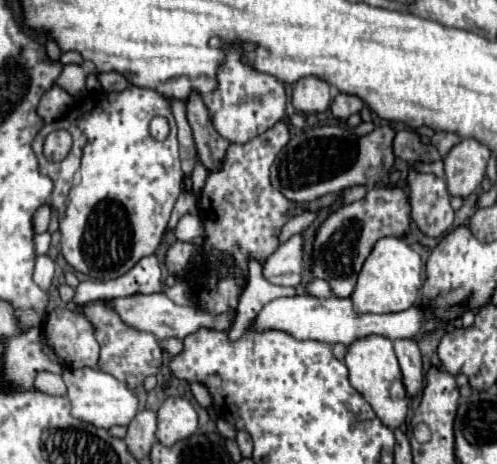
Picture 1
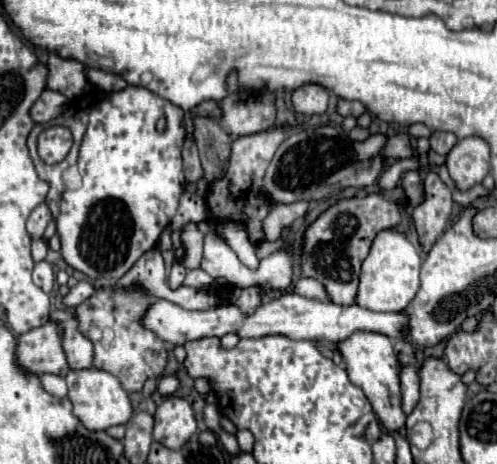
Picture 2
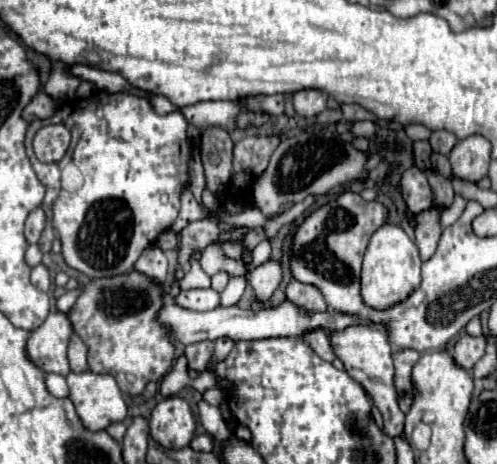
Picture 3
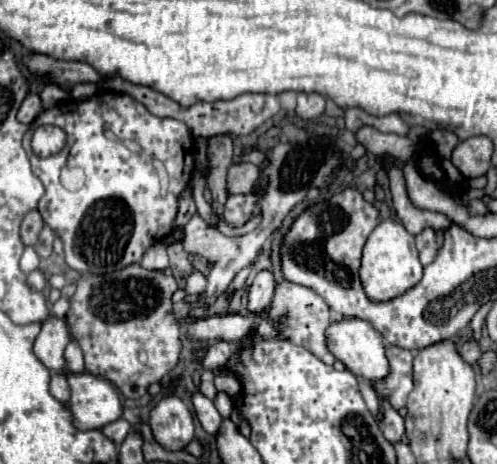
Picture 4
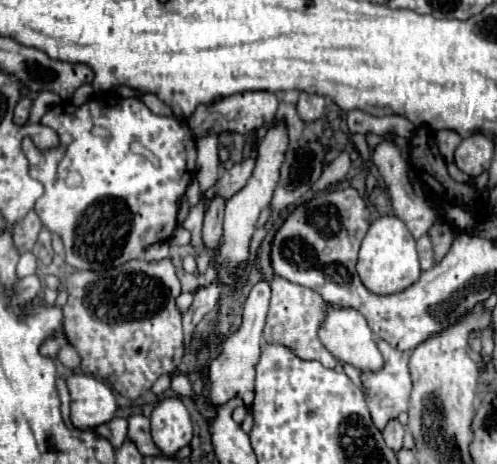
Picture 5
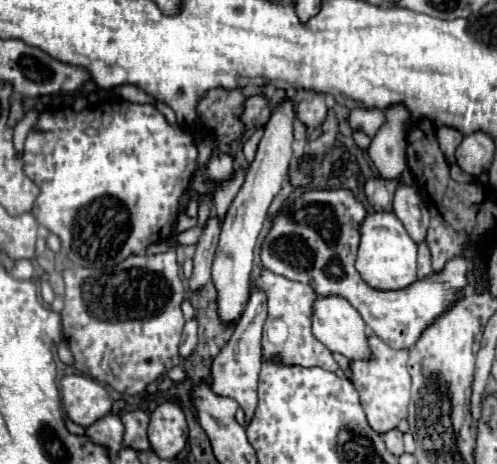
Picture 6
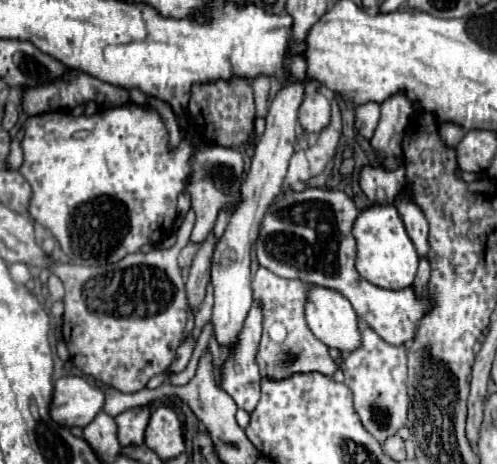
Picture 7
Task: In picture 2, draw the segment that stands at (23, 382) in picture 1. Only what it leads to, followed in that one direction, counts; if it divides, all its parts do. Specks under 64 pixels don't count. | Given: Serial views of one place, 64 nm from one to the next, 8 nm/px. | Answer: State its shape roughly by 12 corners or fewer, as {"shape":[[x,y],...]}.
{"shape":[[48,320],[18,336],[18,364],[66,376],[62,328]]}

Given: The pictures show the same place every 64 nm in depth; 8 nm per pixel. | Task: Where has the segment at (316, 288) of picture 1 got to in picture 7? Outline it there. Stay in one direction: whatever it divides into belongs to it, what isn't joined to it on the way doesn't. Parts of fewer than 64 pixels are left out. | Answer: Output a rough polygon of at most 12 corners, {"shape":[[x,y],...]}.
{"shape":[[266,268],[252,276],[262,308],[262,378],[338,368],[304,318],[306,286]]}

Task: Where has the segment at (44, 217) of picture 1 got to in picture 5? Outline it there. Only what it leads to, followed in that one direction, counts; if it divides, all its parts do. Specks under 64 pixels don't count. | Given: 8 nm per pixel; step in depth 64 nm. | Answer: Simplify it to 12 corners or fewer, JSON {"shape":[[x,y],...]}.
{"shape":[[34,210],[10,228],[18,254],[34,248],[42,222]]}

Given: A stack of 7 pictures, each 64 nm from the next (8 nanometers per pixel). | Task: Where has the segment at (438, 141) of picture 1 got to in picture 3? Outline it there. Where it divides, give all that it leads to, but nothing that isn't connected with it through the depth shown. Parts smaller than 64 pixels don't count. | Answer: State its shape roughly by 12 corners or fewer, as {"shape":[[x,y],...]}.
{"shape":[[448,130],[430,136],[432,152],[450,154],[458,138]]}

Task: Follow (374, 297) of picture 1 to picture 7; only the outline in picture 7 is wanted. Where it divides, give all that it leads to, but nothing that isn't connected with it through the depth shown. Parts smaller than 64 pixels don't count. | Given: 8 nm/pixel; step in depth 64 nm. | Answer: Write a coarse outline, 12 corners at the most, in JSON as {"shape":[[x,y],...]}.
{"shape":[[394,204],[360,210],[356,270],[386,290],[412,286],[418,254]]}

